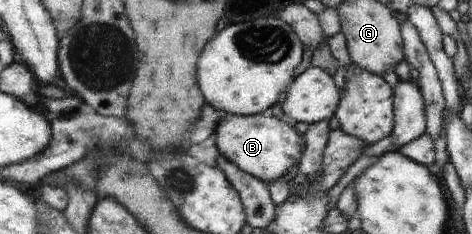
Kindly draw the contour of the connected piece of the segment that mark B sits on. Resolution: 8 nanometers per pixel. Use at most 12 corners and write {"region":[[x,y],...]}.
{"region":[[224,113],[219,154],[264,182],[296,172],[304,136],[276,117]]}

